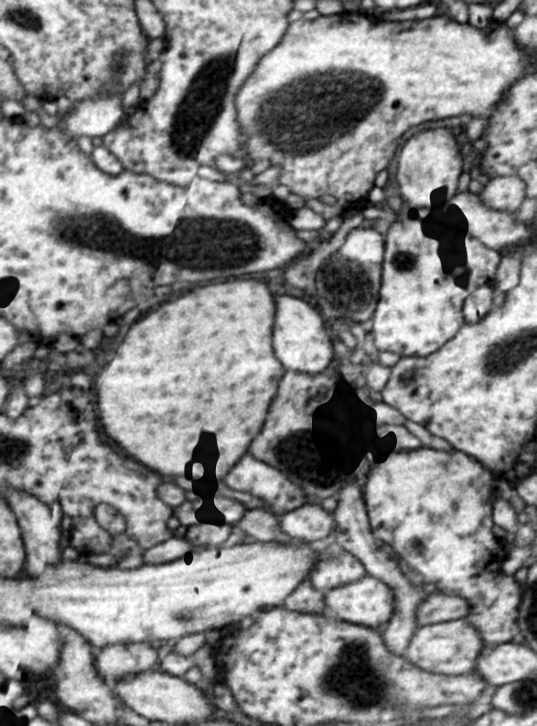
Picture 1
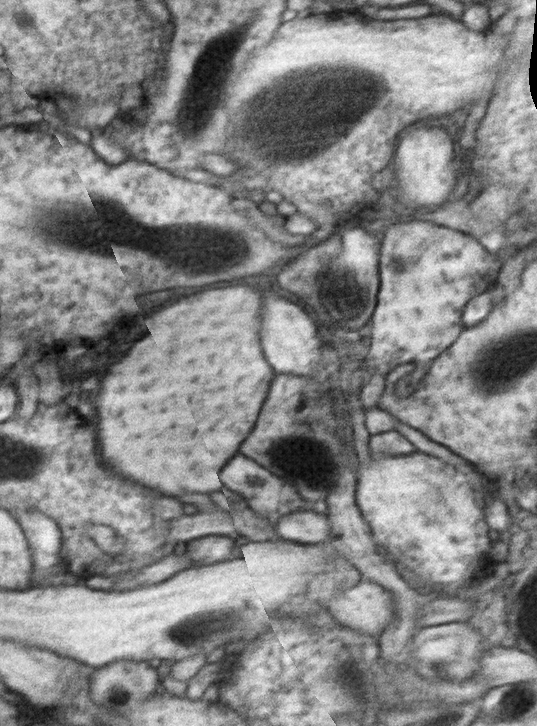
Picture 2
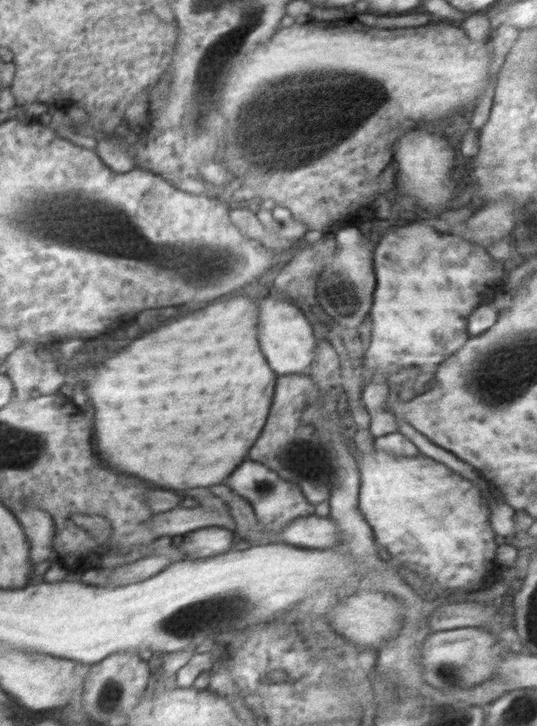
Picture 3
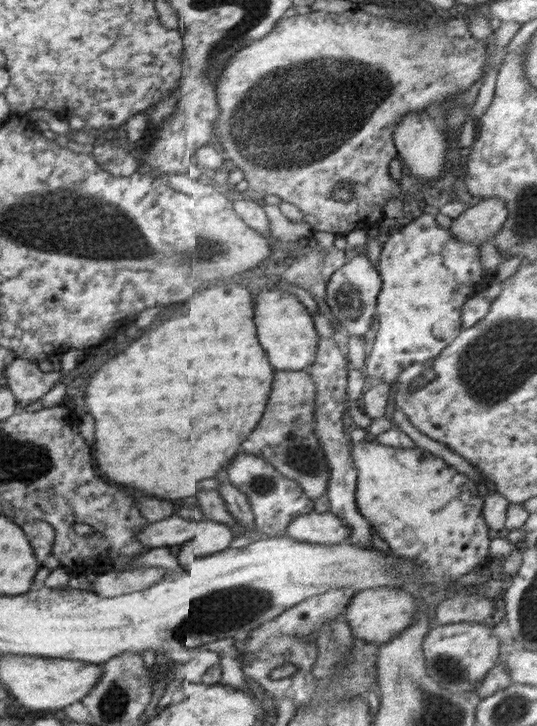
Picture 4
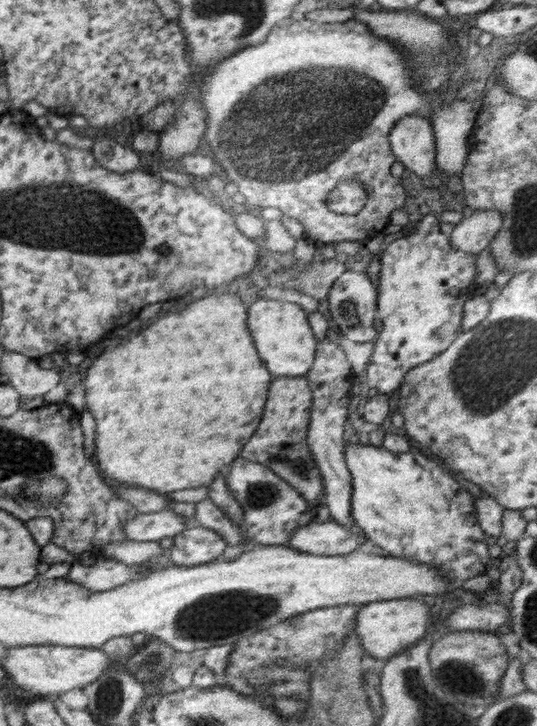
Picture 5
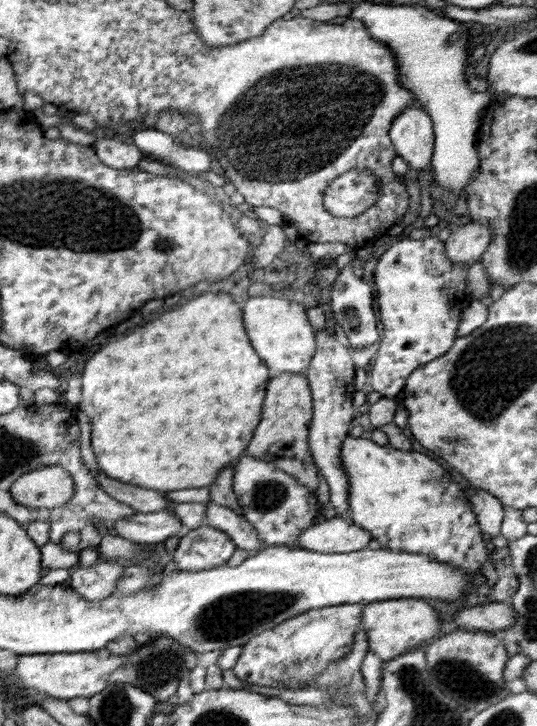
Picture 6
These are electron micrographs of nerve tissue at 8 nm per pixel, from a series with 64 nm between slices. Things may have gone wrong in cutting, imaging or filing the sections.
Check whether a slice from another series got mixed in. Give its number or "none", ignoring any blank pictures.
none

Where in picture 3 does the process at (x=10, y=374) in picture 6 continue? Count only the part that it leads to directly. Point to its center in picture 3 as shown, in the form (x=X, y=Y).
(x=26, y=369)

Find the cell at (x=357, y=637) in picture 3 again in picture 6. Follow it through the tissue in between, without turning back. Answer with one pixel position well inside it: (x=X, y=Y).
(x=394, y=627)

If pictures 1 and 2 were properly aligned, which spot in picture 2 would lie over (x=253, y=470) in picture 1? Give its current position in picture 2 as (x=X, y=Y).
(x=245, y=470)

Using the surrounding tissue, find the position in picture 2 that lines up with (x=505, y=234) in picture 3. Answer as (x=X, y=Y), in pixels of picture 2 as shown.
(x=498, y=224)

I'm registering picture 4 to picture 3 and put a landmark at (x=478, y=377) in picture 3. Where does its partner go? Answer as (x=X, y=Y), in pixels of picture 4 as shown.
(x=474, y=368)

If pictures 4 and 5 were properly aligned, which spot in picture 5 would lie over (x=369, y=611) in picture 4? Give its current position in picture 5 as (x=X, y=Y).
(x=371, y=621)

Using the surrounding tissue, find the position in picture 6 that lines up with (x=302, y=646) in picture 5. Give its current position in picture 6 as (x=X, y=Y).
(x=305, y=643)

